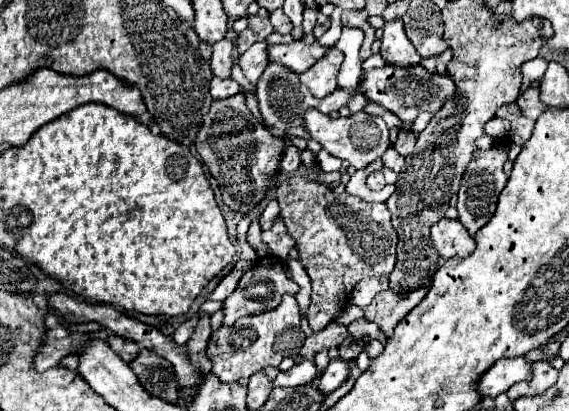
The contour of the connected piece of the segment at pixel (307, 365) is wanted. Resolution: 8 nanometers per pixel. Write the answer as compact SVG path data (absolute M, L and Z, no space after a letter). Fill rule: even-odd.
M301 359L301 363L297 363L295 367L281 371L275 377L275 385L279 387L297 387L297 385L307 385L315 379L321 377L321 371L317 369L313 359Z

